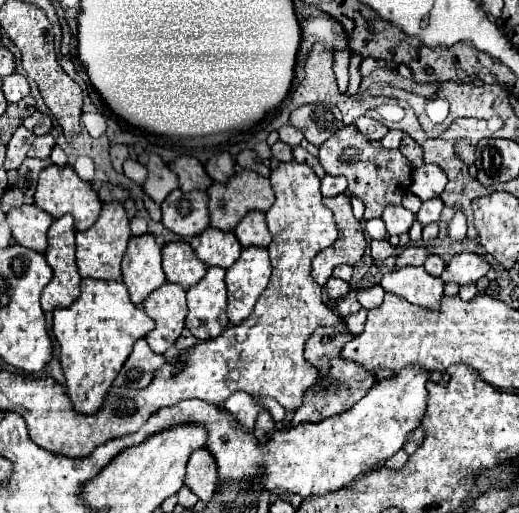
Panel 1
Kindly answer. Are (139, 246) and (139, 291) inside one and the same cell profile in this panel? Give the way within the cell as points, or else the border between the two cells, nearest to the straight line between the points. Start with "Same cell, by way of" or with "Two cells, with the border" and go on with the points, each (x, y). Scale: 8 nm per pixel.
Same cell, by way of (154, 265), (140, 288)

